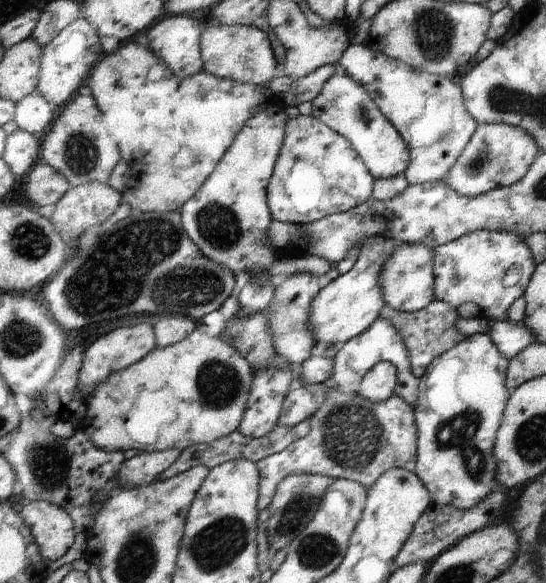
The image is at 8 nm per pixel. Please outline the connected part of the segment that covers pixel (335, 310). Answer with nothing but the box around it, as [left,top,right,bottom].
[310,236,396,353]

